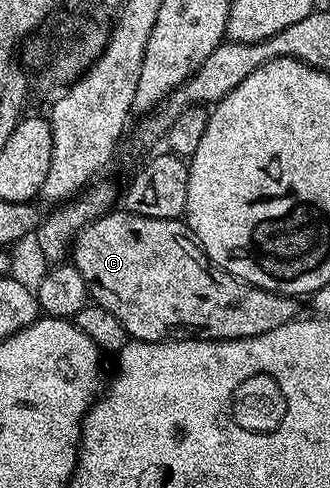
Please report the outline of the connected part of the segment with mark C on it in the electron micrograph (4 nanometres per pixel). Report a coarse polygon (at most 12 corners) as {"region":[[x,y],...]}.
{"region":[[110,210],[71,263],[132,339],[251,338],[294,297],[212,264],[181,218]]}

